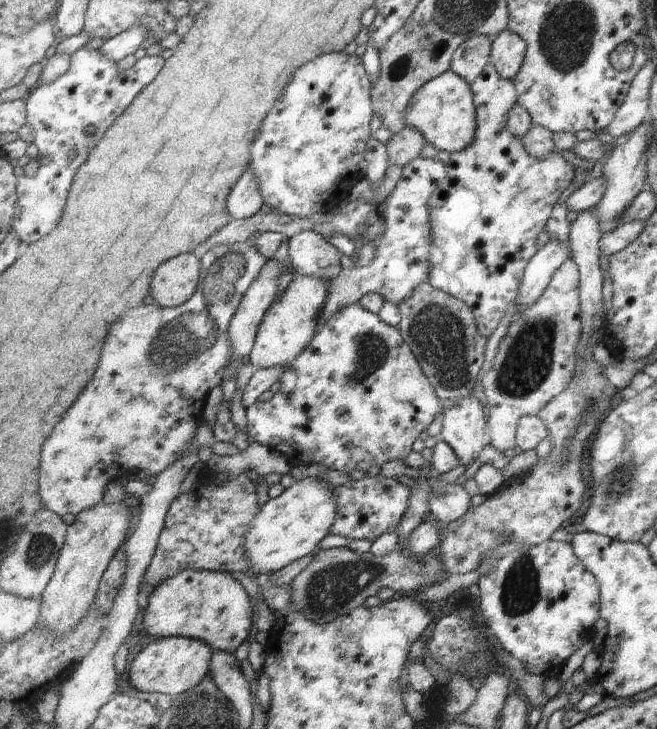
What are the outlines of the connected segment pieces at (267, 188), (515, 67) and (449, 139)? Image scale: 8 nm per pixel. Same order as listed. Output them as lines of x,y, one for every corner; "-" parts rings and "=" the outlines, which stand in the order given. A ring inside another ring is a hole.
354,53
322,54
295,72
281,100
265,118
251,148
249,167
259,180
265,204
273,212
311,218
317,212
332,212
349,198
350,187
355,186
362,177
357,165
363,162
367,144
371,140
371,120
375,114
371,104
371,86
373,84
363,60
=
511,29
496,35
492,42
492,63
502,77
514,80
523,66
528,44
519,33
=
453,70
429,80
421,90
415,92
405,112
407,127
419,130
438,150
461,152
475,142
477,132
477,105
472,85

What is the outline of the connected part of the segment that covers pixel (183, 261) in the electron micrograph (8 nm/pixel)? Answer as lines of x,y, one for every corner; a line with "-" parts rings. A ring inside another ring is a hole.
180,254
161,264
153,276
151,297
162,307
178,307
189,302
201,280
201,259
195,254

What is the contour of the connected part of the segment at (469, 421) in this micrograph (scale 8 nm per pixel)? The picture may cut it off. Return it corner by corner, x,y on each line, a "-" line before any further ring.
459,398
453,408
443,412
442,429
438,438
448,442
463,466
471,470
483,446
489,443
487,406
479,398

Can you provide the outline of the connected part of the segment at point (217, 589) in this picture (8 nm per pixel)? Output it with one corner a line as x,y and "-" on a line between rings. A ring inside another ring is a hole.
185,570
161,582
145,607
141,633
152,641
169,637
201,640
216,650
235,652
249,640
253,626
253,602
247,590
231,574

